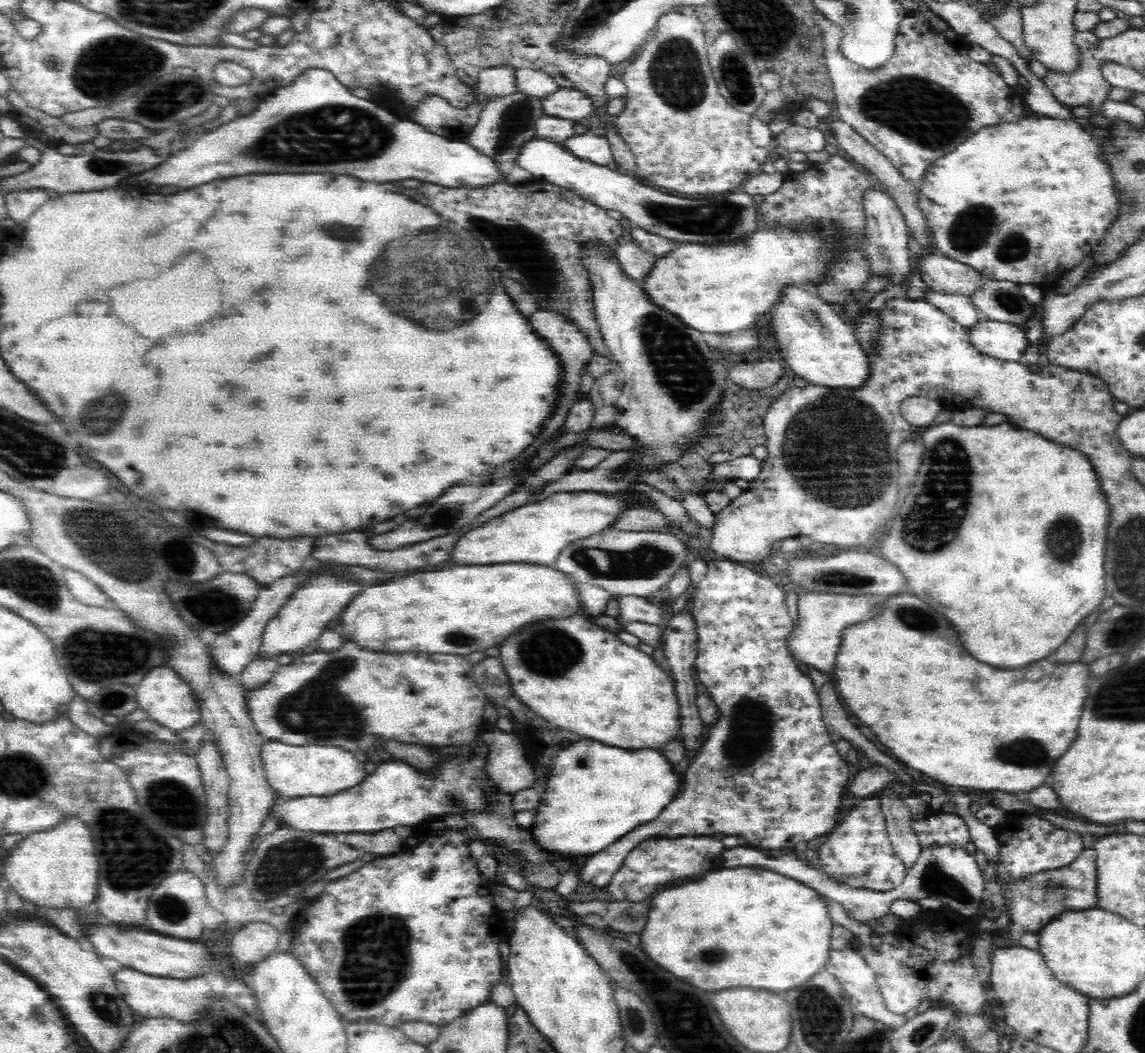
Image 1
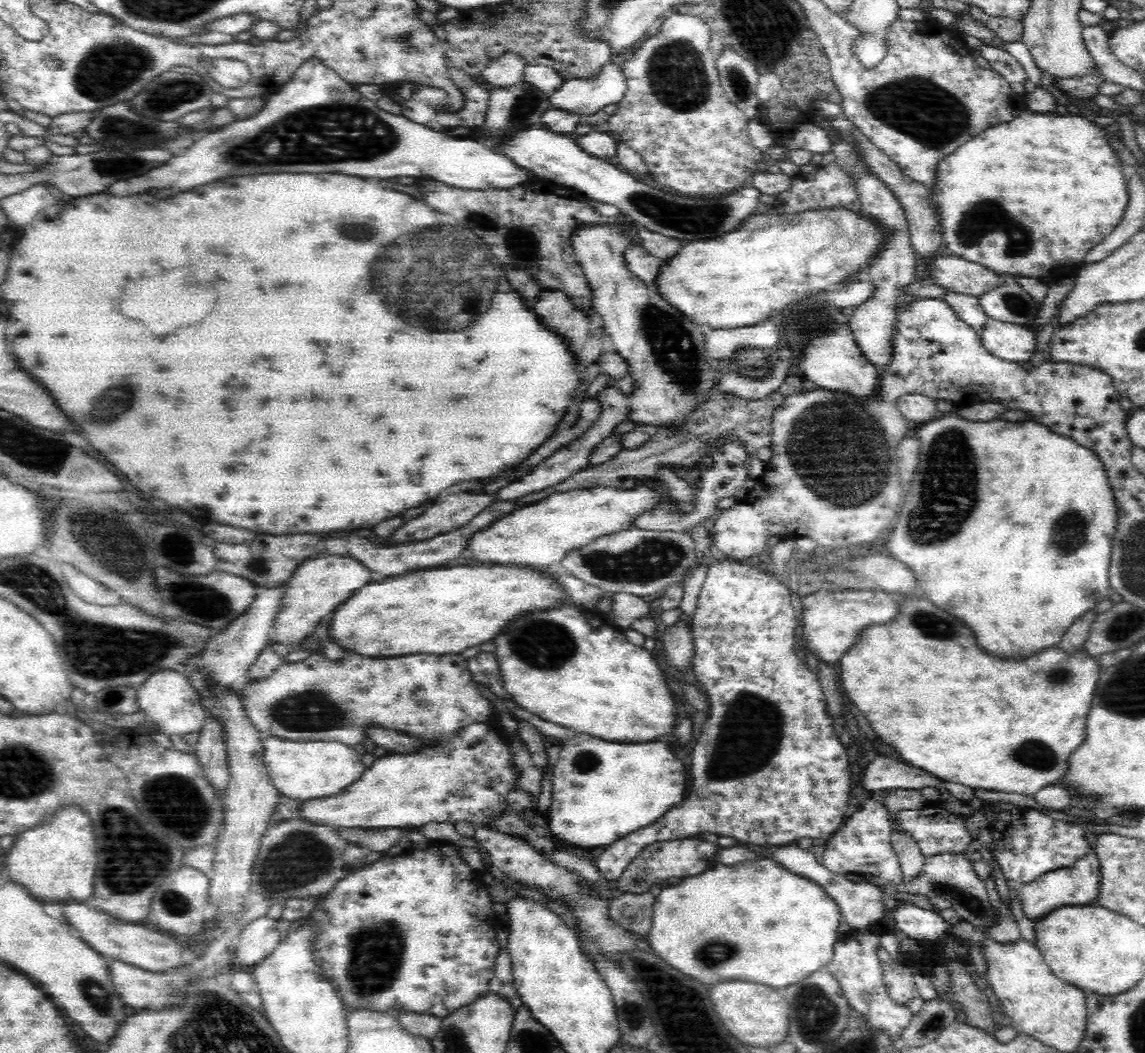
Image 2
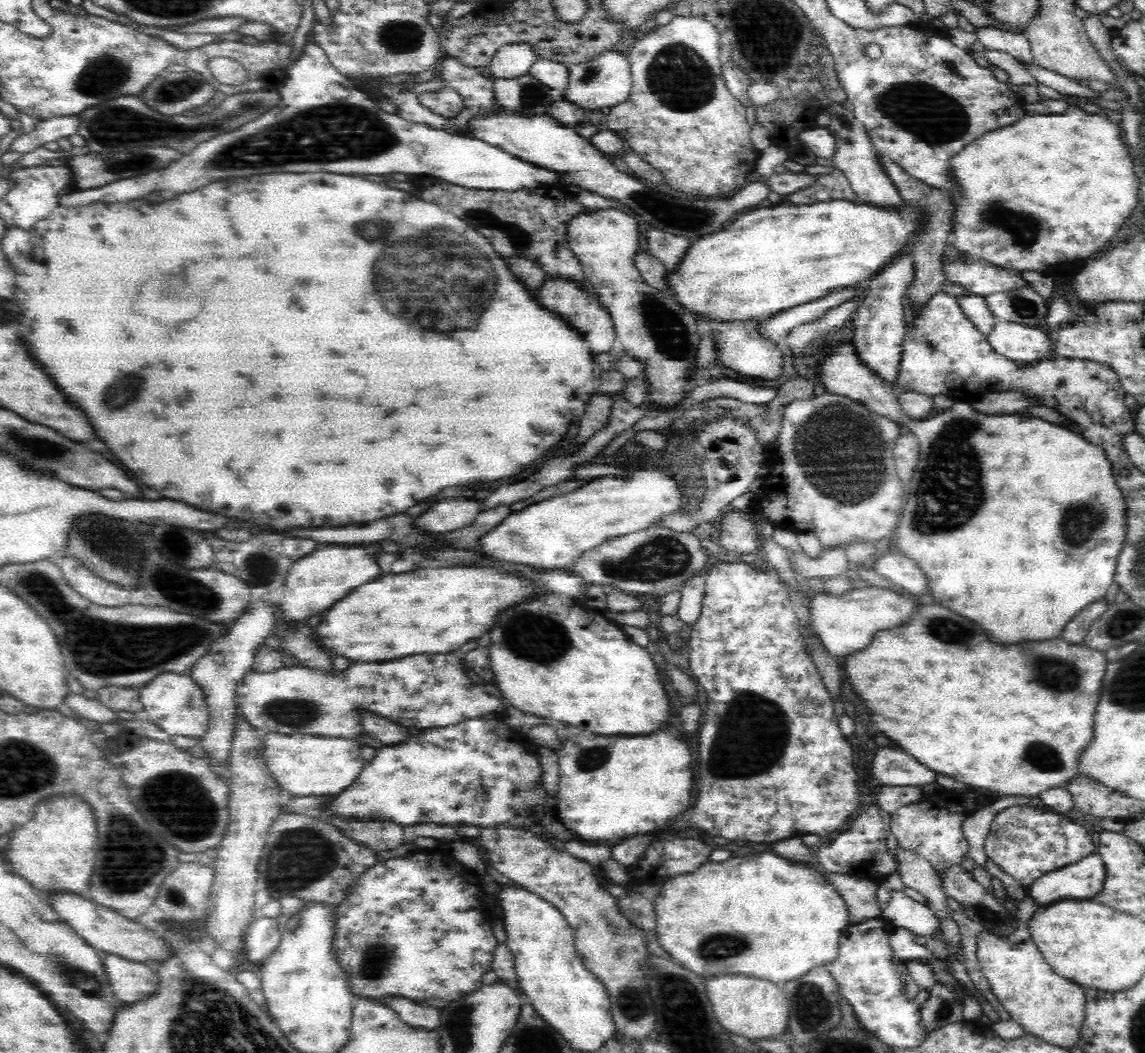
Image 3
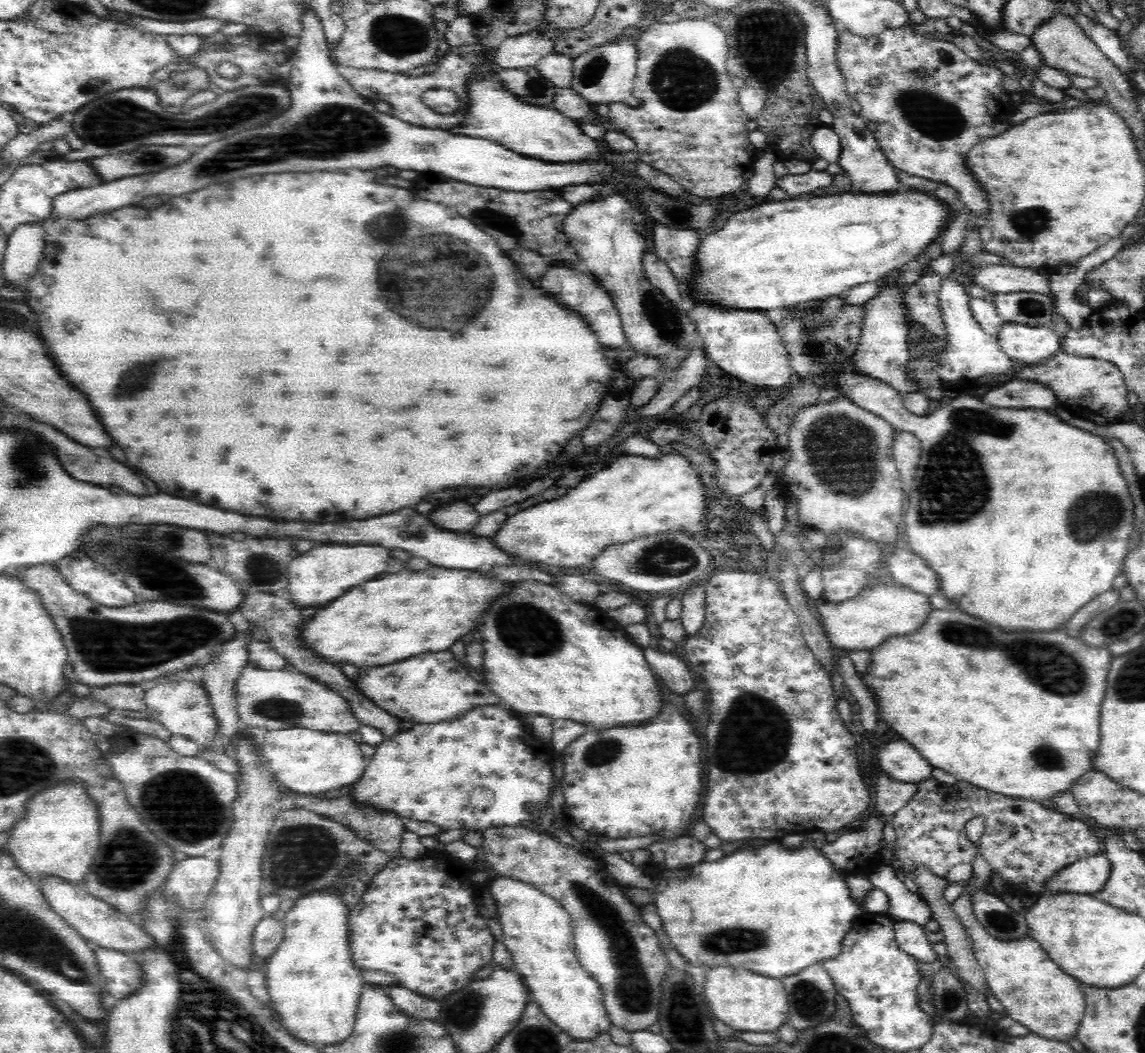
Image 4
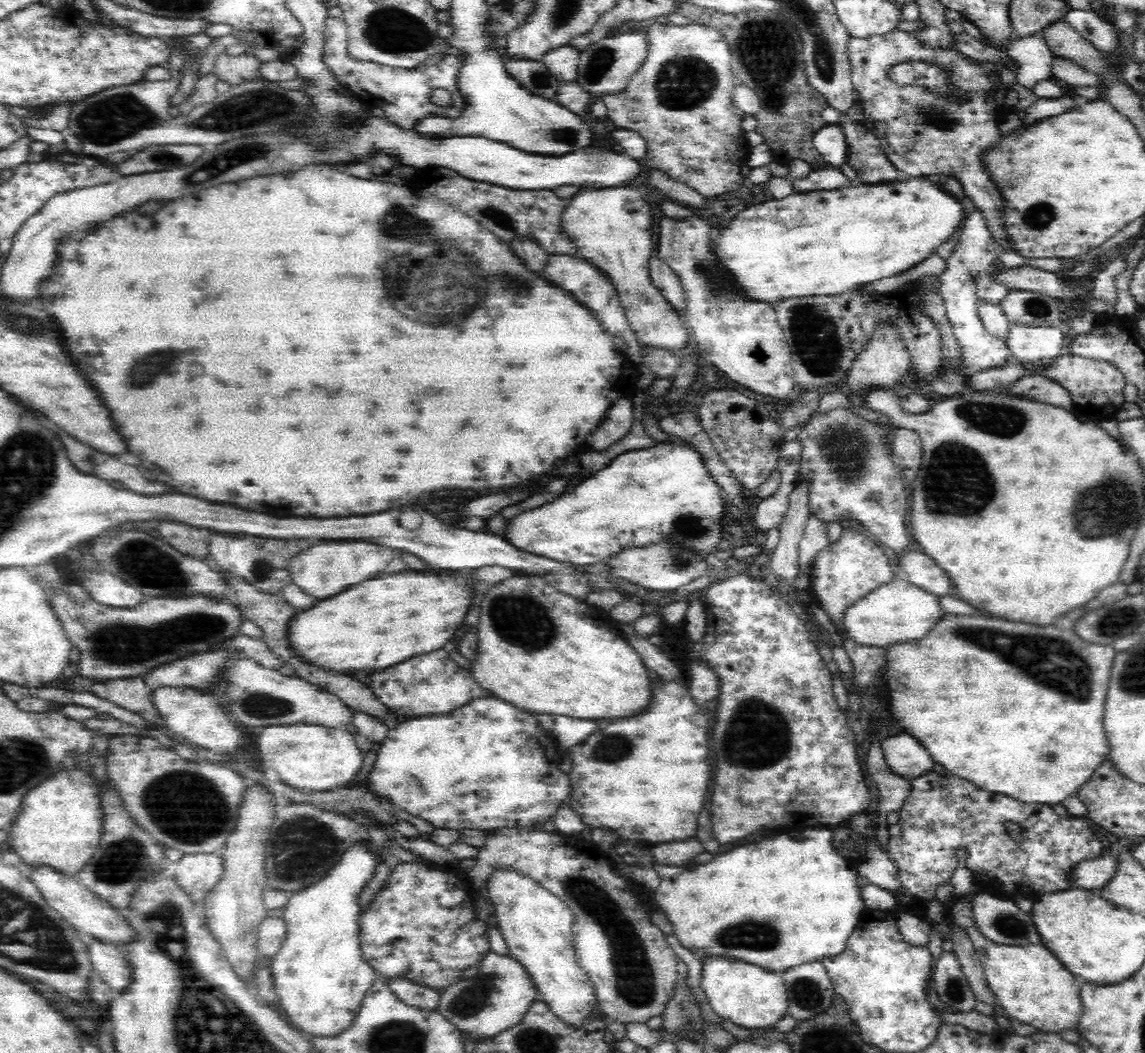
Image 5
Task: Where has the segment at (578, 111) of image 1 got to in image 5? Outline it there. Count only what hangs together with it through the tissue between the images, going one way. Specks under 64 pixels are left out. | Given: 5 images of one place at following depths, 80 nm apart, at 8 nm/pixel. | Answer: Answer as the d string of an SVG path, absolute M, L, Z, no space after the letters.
M622 30L587 46L581 51L580 62L577 63L576 84L585 92L592 92L596 96L622 93L631 81L632 75L642 66L645 55L648 54L646 36L648 36L646 30Z

